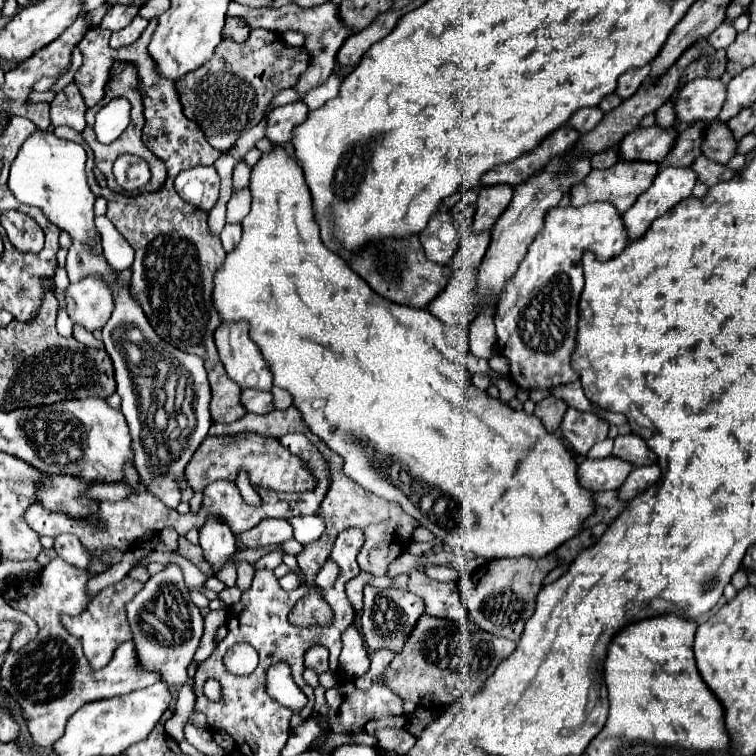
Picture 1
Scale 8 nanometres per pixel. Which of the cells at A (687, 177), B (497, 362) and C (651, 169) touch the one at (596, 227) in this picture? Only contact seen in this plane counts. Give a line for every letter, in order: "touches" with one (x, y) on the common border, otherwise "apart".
A: touches (626, 227)
B: touches (507, 359)
C: touches (599, 200)

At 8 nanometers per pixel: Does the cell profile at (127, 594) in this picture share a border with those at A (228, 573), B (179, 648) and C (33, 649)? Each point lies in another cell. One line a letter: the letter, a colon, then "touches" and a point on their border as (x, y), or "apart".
A: apart
B: touches (126, 611)
C: touches (80, 641)

